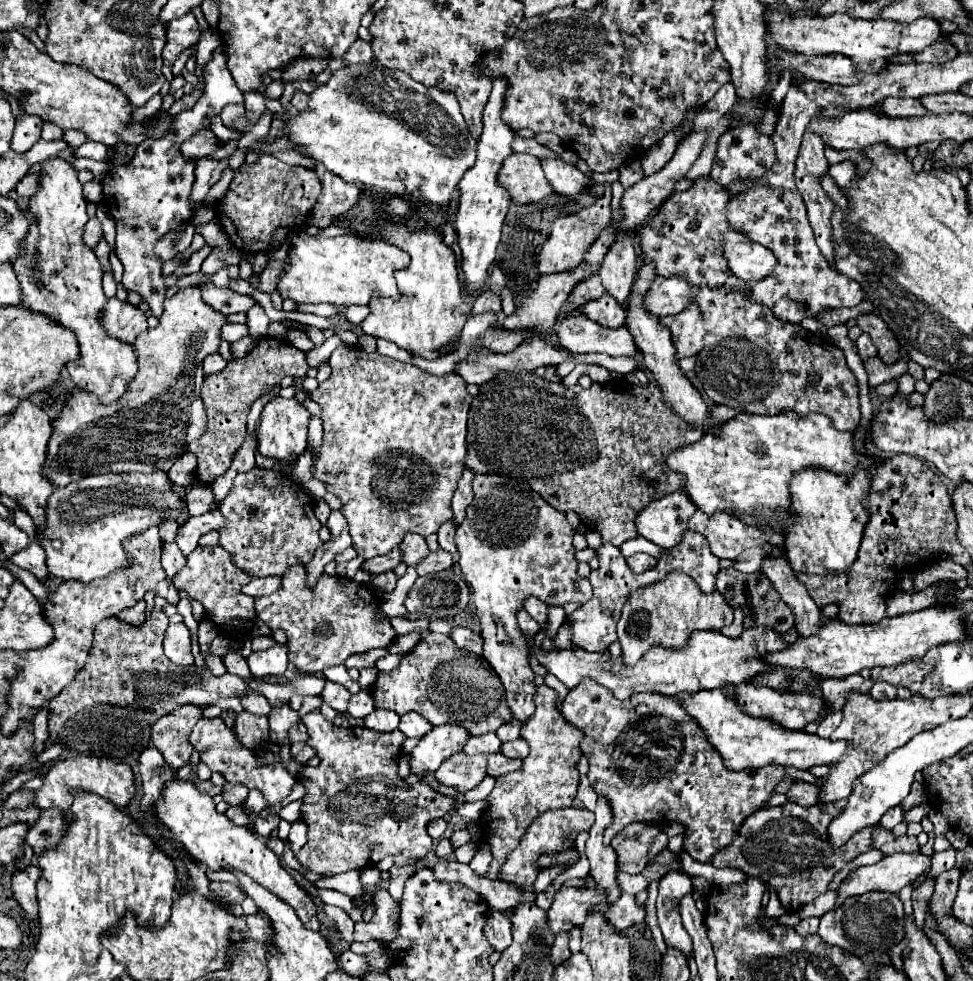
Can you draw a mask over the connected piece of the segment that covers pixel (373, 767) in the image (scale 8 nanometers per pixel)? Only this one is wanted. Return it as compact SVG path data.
M312 710L304 716L308 728L308 744L316 748L320 764L316 768L300 768L300 778L306 784L306 796L302 806L302 820L308 824L308 842L296 854L298 862L312 872L338 874L352 868L368 868L380 862L386 854L394 856L394 864L402 866L410 858L424 858L432 848L432 838L428 834L428 824L434 818L442 818L456 810L458 802L452 796L444 796L426 782L414 786L406 784L398 776L398 762L402 756L402 742L406 736L400 730L390 734L376 732L370 728L342 728L326 720L319 710Z

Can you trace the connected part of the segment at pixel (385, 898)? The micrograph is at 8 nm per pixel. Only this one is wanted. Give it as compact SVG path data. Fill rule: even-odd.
M378 888L374 892L376 912L372 922L356 922L354 940L366 942L370 938L380 942L390 942L398 938L398 902L392 900L388 890Z

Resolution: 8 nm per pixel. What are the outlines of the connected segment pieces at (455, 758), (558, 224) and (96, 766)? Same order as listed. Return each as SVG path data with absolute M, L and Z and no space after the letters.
M464 752L452 754L436 770L438 782L446 786L456 786L462 794L478 786L484 776L486 776L486 756L484 754L474 754L474 756L468 756Z
M610 200L606 202L598 202L592 208L584 208L580 212L572 212L572 214L562 214L556 218L554 228L548 236L548 240L544 242L540 256L538 256L538 270L540 274L556 274L556 272L572 272L582 258L586 256L586 250L592 246L594 238L598 238L598 234L602 230L606 230L612 222L612 214L610 214Z
M78 756L78 758L66 758L56 762L54 766L48 768L48 772L44 774L44 786L36 792L36 806L38 808L50 808L50 806L58 806L66 818L70 818L70 806L72 806L72 792L74 790L82 790L82 792L94 792L100 794L102 798L108 798L110 802L114 802L118 808L126 808L130 804L130 800L136 794L136 782L134 782L134 774L132 768L124 762L116 762L116 760L108 760L108 758L98 758L98 756Z

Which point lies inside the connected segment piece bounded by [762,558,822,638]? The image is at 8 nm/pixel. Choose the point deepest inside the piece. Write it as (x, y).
(808, 617)

